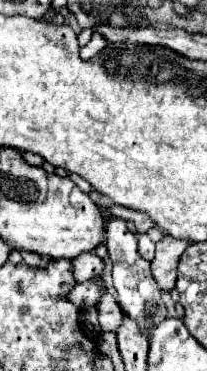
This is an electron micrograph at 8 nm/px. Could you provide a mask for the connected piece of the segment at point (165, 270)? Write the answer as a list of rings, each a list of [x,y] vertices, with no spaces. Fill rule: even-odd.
[[[163,235],[157,243],[155,257],[151,261],[151,273],[163,291],[169,291],[177,279],[177,265],[183,251],[189,247],[189,241],[175,239],[171,235]]]

